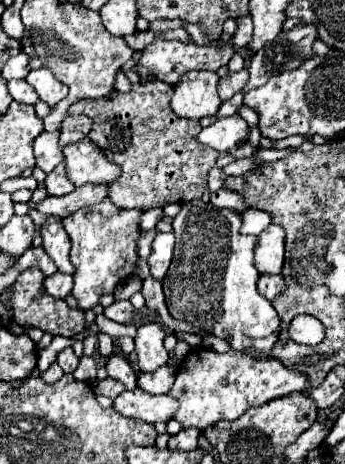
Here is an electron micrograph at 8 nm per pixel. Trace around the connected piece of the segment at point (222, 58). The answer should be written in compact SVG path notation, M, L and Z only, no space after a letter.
M156 38L152 44L148 44L142 50L140 62L138 62L138 74L142 78L148 78L148 74L154 74L158 80L164 80L168 84L180 82L180 78L192 70L212 70L216 72L220 66L228 64L228 60L234 56L234 46L224 44L220 48L216 46L196 46L194 42L180 42L180 40L164 40Z

